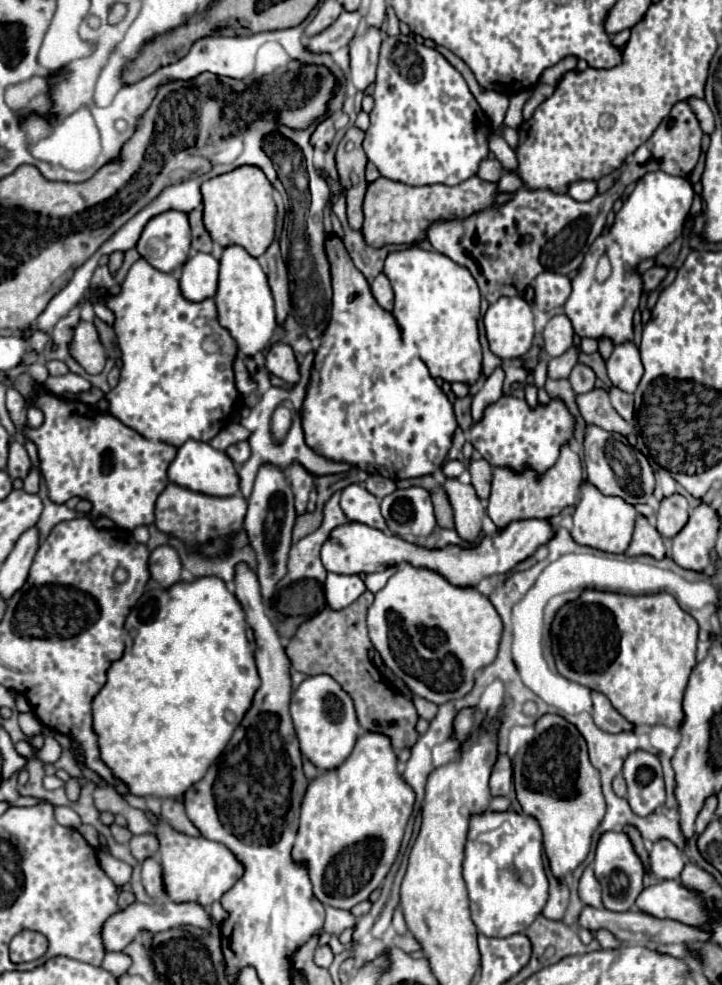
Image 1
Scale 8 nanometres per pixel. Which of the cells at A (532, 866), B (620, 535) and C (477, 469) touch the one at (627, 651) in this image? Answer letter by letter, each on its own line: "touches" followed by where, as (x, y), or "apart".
A: apart
B: apart
C: apart

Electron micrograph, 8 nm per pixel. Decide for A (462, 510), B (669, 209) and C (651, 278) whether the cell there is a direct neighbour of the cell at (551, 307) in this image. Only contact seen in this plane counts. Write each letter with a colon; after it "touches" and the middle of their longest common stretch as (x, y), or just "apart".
A: apart
B: touches (569, 295)
C: apart

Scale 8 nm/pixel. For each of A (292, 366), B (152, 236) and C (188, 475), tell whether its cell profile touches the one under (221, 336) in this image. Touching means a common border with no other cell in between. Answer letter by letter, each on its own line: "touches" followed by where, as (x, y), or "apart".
A: apart
B: touches (154, 266)
C: touches (194, 440)

